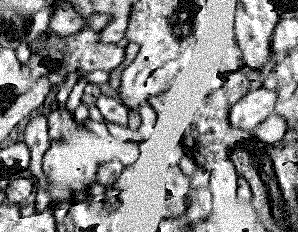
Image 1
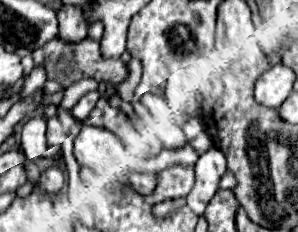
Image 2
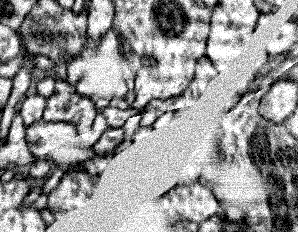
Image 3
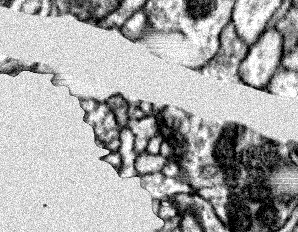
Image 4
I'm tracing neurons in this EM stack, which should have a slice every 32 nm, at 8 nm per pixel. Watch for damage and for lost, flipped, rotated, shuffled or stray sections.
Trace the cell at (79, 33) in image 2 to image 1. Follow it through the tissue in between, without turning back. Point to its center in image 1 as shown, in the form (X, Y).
(67, 22)

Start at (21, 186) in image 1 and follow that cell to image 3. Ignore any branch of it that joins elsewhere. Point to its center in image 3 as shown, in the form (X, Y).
(40, 170)

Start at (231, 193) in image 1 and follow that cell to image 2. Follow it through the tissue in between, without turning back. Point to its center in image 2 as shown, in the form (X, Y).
(209, 168)

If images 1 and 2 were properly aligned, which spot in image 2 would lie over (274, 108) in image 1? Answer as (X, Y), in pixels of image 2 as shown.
(292, 89)

